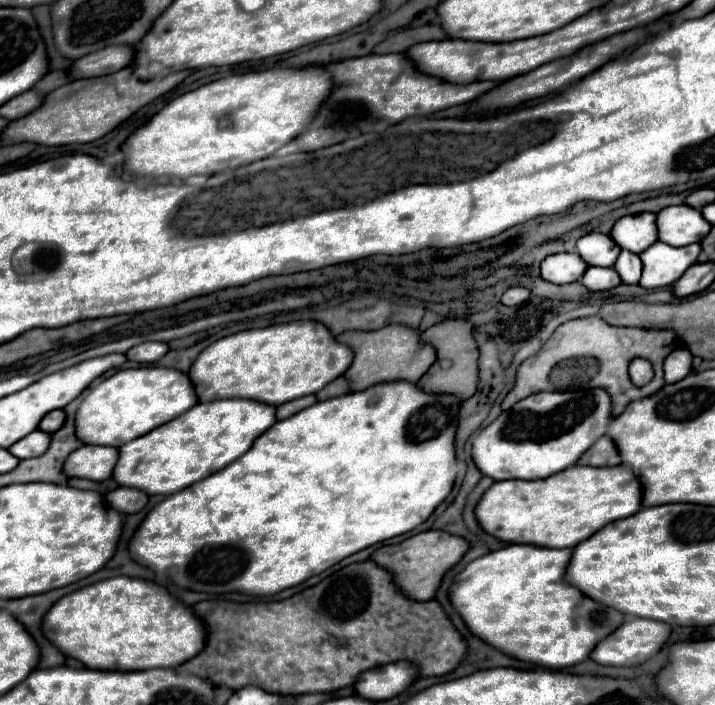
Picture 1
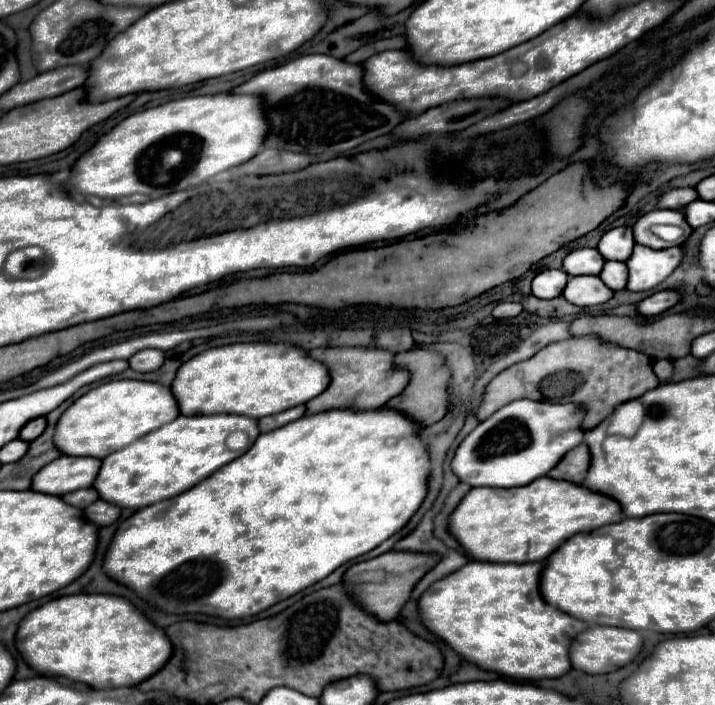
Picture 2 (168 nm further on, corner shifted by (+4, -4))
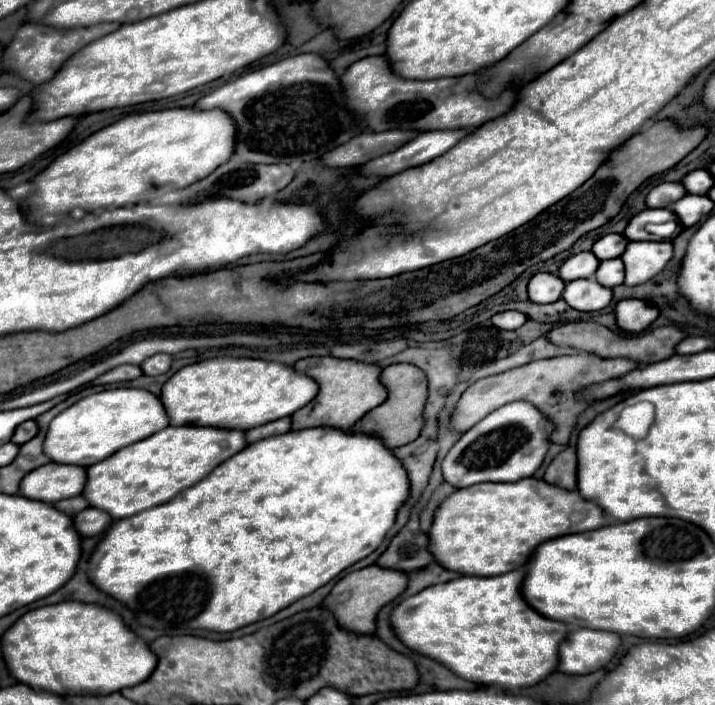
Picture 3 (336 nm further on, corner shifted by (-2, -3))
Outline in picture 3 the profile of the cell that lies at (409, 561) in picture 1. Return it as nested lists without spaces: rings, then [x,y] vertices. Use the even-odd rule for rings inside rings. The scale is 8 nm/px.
[[[368,565],[364,569],[352,571],[346,577],[342,577],[330,591],[330,595],[324,599],[324,605],[334,611],[338,623],[346,627],[348,631],[362,633],[362,635],[372,635],[376,631],[376,619],[378,611],[394,601],[398,595],[404,593],[408,587],[408,577],[402,571],[378,567],[378,565]]]

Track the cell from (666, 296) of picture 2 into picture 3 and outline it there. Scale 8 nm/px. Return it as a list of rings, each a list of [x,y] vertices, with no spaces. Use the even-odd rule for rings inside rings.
[[[624,299],[616,305],[616,323],[620,329],[630,333],[644,331],[658,315],[658,307],[642,299]]]

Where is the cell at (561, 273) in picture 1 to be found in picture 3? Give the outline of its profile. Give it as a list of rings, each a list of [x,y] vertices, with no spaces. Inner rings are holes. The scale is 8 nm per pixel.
[[[536,273],[528,283],[528,295],[534,303],[554,303],[562,297],[564,281],[552,273]]]

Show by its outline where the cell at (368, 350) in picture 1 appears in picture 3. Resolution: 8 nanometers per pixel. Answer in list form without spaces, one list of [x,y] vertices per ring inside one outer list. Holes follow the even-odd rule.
[[[306,357],[294,363],[294,369],[310,375],[318,381],[320,393],[302,409],[292,415],[292,429],[306,429],[318,425],[332,425],[338,429],[350,429],[362,415],[382,405],[388,399],[388,391],[380,381],[382,367],[374,363],[362,363],[354,359],[336,359],[336,357]]]

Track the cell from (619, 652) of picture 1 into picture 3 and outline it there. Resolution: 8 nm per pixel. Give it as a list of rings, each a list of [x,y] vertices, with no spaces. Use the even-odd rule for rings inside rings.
[[[576,629],[560,647],[558,669],[572,675],[586,675],[606,667],[622,645],[622,637],[612,631]]]

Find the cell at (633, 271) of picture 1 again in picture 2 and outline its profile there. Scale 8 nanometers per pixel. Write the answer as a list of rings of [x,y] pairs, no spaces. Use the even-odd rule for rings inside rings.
[[[606,262],[600,272],[600,278],[610,290],[622,290],[626,288],[628,268],[624,262]]]

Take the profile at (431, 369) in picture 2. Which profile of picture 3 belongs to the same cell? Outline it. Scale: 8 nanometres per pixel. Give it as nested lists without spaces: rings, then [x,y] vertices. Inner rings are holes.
[[[396,363],[388,365],[382,371],[382,383],[388,389],[388,399],[380,407],[368,411],[354,427],[354,431],[378,435],[384,439],[384,445],[388,449],[396,449],[400,445],[406,445],[414,441],[422,427],[424,427],[424,405],[428,401],[428,381],[426,373],[420,371],[416,365],[410,363]]]

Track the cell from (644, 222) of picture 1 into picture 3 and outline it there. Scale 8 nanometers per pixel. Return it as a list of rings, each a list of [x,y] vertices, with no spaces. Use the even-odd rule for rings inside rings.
[[[610,233],[610,235],[604,235],[600,241],[594,243],[592,247],[592,253],[600,259],[600,261],[606,261],[606,259],[614,259],[614,257],[620,257],[624,251],[626,251],[626,245],[630,241],[620,235],[620,233]]]

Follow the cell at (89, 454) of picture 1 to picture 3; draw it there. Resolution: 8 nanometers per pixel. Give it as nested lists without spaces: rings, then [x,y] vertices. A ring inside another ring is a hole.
[[[48,463],[34,469],[22,481],[22,493],[28,499],[42,499],[44,503],[58,503],[76,497],[84,491],[86,467]]]

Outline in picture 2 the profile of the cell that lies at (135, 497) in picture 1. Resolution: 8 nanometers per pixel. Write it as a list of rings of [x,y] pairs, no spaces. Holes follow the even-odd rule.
[[[96,500],[94,504],[90,504],[86,510],[84,510],[84,516],[88,522],[96,524],[96,526],[110,526],[118,520],[120,516],[120,508],[116,508],[114,504],[110,502],[104,502],[104,500]]]

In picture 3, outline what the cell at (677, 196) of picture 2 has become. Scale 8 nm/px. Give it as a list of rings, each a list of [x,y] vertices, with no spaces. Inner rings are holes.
[[[662,183],[648,193],[646,205],[648,207],[670,207],[670,203],[676,203],[684,195],[686,195],[686,189],[682,183]]]

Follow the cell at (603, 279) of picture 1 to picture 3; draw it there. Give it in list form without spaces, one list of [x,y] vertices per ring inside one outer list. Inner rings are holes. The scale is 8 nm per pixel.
[[[596,279],[568,281],[562,299],[576,311],[600,311],[612,303],[612,291]]]

